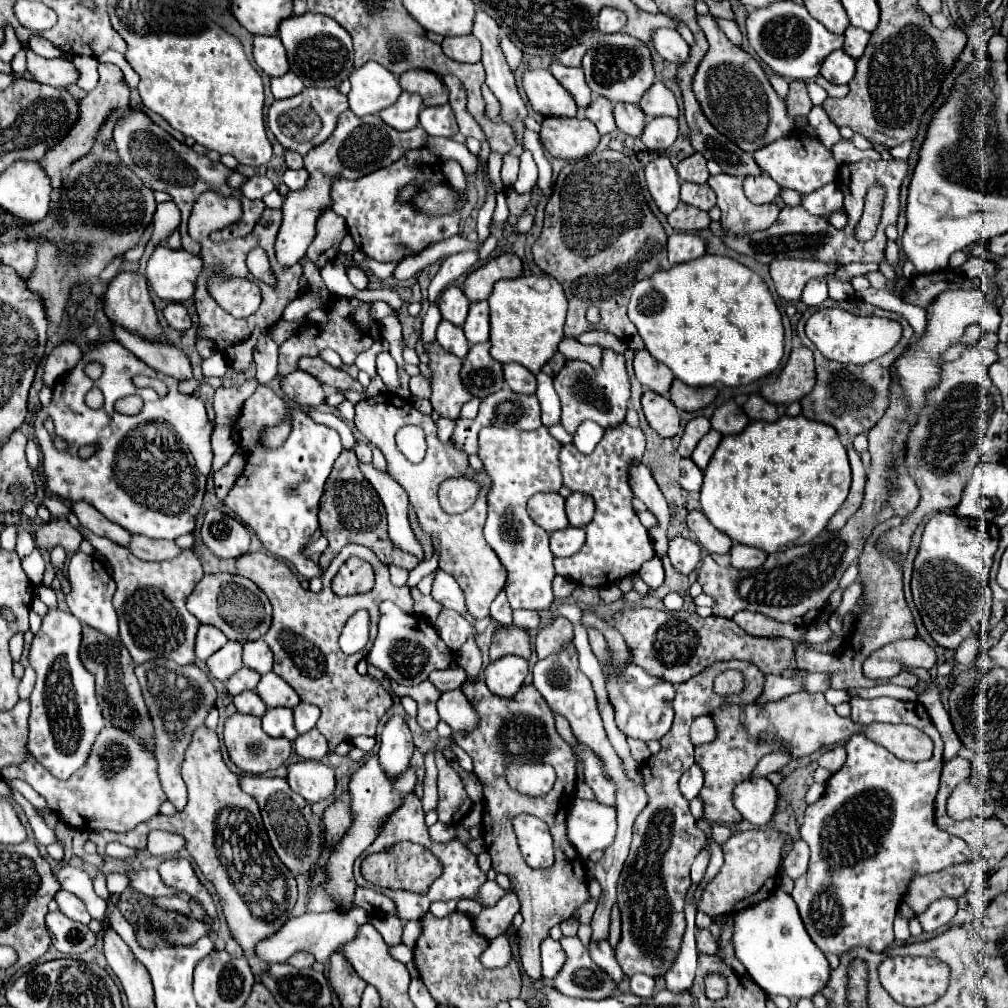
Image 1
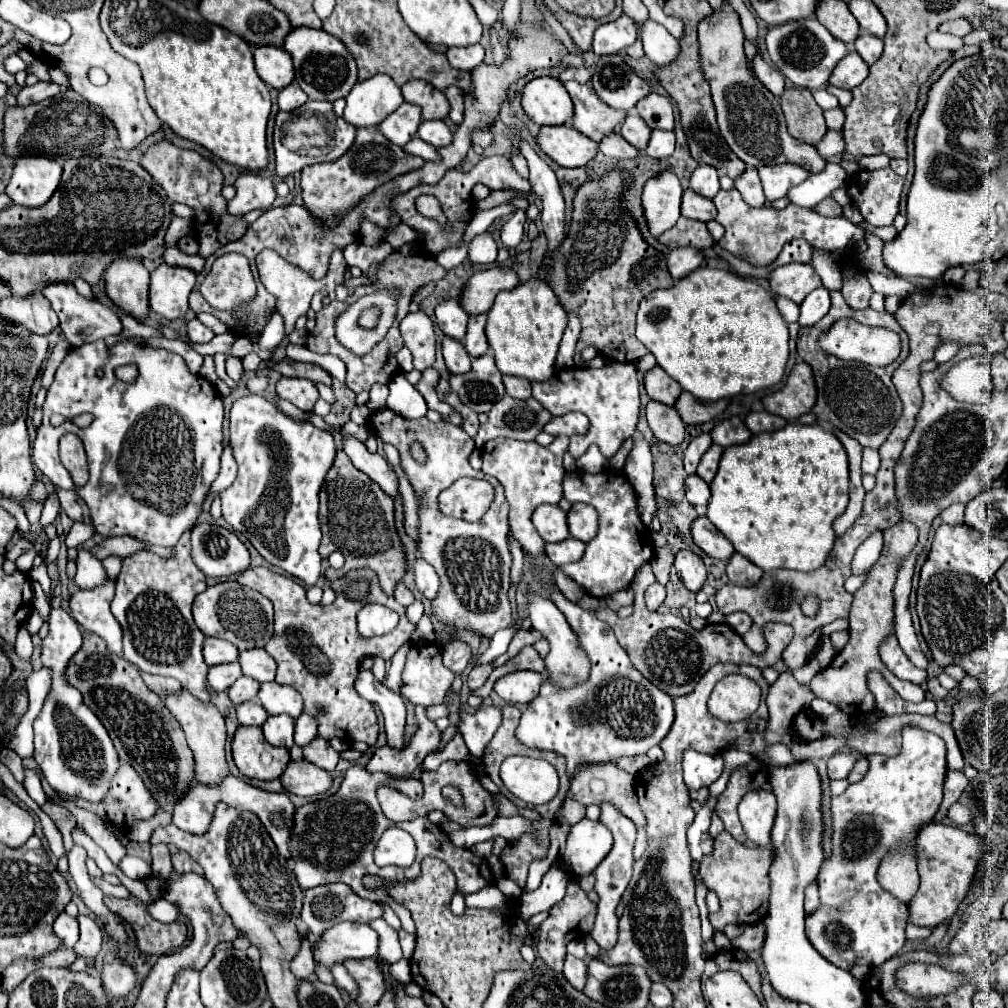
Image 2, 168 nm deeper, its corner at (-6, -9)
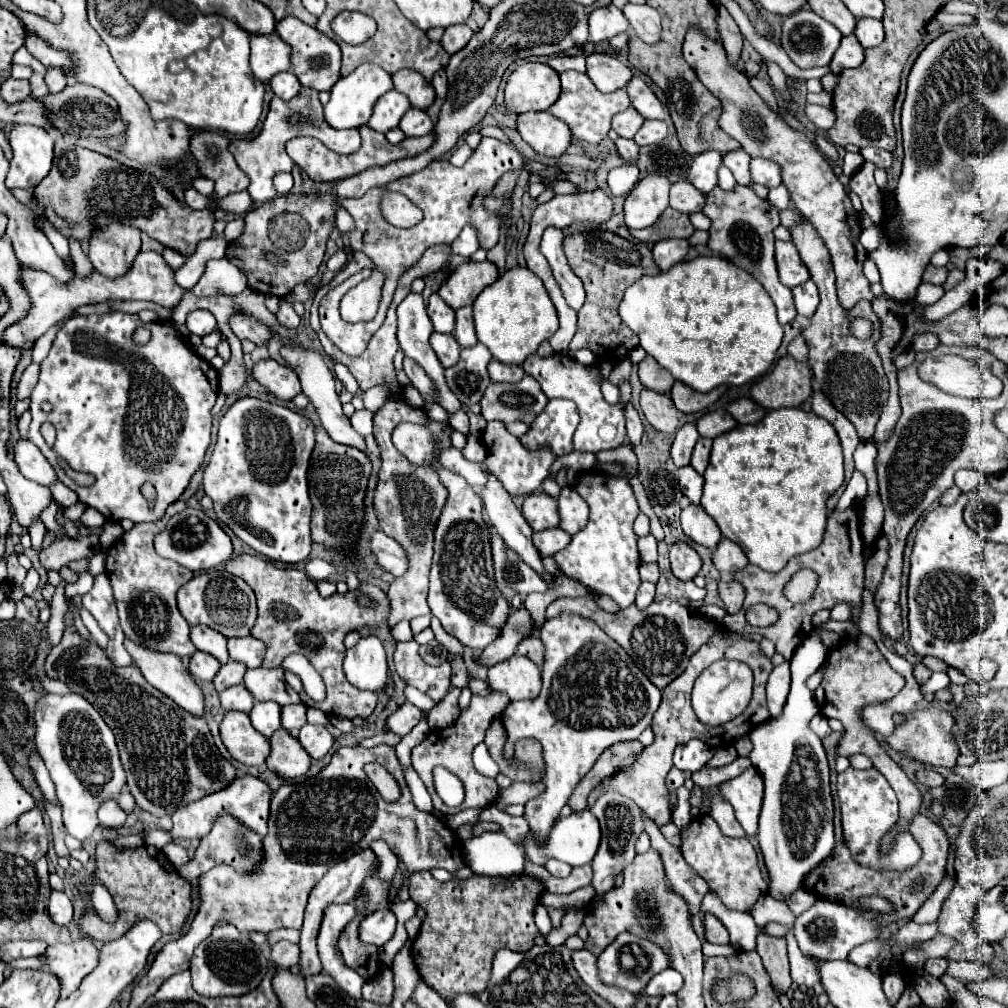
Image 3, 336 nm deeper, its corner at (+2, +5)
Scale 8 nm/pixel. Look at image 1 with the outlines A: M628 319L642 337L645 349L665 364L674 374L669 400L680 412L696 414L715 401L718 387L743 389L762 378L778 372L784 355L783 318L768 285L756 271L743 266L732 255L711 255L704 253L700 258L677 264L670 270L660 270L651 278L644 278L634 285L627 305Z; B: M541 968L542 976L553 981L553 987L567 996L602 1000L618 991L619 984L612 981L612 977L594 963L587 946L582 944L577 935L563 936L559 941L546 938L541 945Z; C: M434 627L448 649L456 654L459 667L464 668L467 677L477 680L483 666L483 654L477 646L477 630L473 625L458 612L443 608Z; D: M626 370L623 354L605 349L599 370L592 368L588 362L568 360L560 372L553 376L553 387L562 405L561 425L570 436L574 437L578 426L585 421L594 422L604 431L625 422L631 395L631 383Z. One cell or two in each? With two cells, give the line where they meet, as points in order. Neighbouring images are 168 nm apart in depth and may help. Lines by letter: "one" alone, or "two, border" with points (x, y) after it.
A: two, border (675, 379), (678, 378), (687, 385), (718, 386)
B: two, border (559, 940), (565, 953), (565, 959), (562, 968), (553, 981)
C: two, border (474, 636), (471, 634), (457, 650), (456, 654)
D: one

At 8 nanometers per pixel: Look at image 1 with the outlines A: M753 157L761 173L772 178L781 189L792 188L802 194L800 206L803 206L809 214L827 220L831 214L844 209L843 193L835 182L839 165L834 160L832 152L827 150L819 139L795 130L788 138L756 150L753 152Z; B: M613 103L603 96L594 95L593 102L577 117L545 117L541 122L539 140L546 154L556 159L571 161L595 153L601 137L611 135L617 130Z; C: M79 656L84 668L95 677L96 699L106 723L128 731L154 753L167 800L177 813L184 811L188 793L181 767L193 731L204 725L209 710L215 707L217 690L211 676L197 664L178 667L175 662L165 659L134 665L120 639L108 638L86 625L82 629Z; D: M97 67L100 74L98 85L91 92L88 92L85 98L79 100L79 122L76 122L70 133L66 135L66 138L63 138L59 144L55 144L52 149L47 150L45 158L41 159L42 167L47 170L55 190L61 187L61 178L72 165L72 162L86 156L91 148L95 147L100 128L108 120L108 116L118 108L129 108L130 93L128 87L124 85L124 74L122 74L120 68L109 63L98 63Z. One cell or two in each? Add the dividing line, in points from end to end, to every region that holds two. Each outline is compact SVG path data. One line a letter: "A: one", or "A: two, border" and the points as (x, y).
A: two, border (834, 181), (829, 181), (807, 193), (801, 193)
B: two, border (582, 115), (592, 123), (601, 136)
C: two, border (135, 665), (135, 676), (153, 725), (153, 752)
D: one

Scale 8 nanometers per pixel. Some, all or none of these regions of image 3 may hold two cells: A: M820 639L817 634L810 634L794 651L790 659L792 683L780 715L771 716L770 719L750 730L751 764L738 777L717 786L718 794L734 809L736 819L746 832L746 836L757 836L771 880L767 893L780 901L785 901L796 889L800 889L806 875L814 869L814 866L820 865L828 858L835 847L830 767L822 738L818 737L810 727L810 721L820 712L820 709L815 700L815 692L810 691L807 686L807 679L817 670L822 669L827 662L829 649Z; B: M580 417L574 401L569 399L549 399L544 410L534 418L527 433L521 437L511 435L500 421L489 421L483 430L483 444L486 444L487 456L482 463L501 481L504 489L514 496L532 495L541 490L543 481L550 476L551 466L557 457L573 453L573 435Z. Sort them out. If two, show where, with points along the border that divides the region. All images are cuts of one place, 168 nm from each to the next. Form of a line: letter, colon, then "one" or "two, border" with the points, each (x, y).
A: two, border (750, 765), (760, 774), (763, 782), (757, 835)
B: two, border (519, 437), (521, 444), (527, 449), (534, 451), (547, 446), (557, 456)

